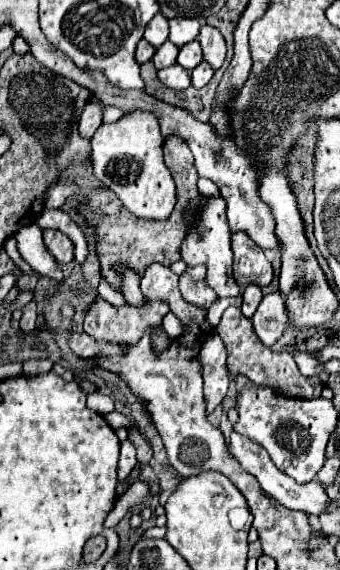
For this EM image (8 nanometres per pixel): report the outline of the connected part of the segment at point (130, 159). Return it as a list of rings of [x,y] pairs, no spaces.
[[[130,113],[116,123],[102,123],[92,137],[92,173],[112,189],[128,211],[142,219],[166,219],[176,203],[176,185],[162,157],[164,137],[152,113]]]

